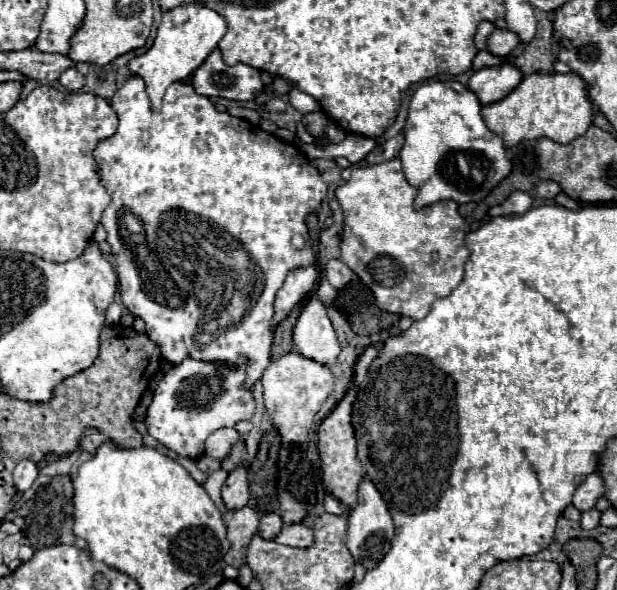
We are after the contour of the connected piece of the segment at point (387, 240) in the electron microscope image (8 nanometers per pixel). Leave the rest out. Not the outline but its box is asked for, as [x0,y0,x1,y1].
[336,158,468,320]

